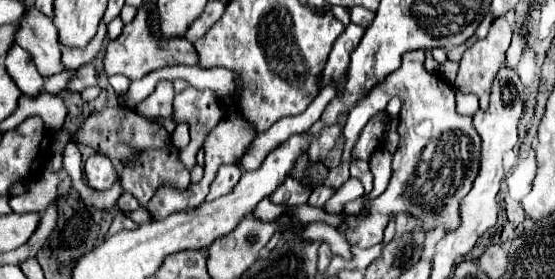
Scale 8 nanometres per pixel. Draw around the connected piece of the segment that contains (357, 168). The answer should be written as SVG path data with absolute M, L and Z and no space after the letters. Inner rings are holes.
M353 161L350 167L350 176L358 178L365 189L365 195L373 189L373 176L365 161Z

